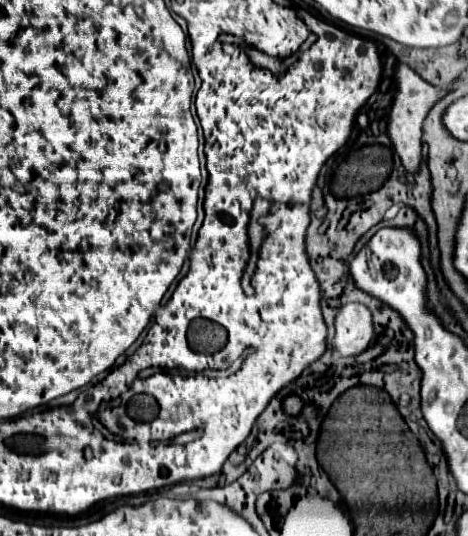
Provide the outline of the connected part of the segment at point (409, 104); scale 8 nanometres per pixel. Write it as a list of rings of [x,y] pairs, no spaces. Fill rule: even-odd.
[[[396,65],[394,71],[394,81],[398,87],[398,93],[392,101],[390,107],[390,115],[388,115],[388,137],[392,141],[394,151],[400,155],[402,165],[408,171],[418,169],[420,165],[420,149],[422,149],[422,121],[426,117],[426,113],[430,111],[430,105],[434,105],[434,101],[438,101],[438,97],[442,97],[442,93],[446,93],[446,89],[434,89],[432,85],[426,85],[426,81],[422,81],[410,67],[406,65]]]

